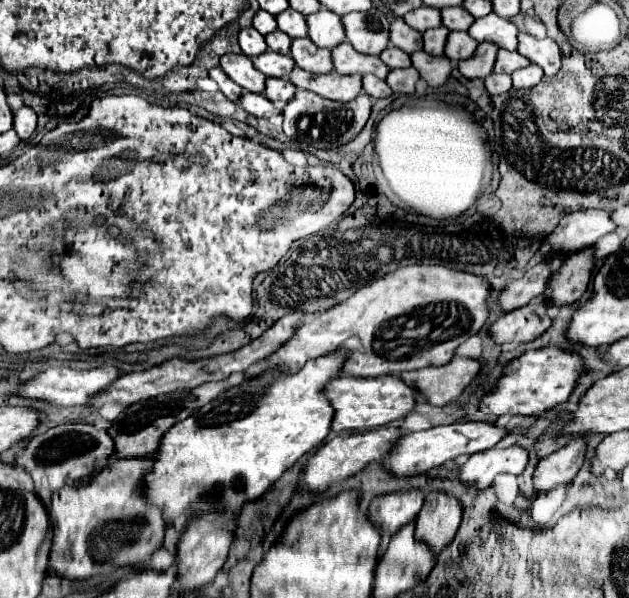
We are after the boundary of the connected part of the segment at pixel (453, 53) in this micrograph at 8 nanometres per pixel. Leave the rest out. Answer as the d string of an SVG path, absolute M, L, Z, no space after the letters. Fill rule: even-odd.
M453 31L447 37L447 45L445 45L445 55L451 61L461 61L473 55L473 51L477 49L477 41L465 33L465 31Z

